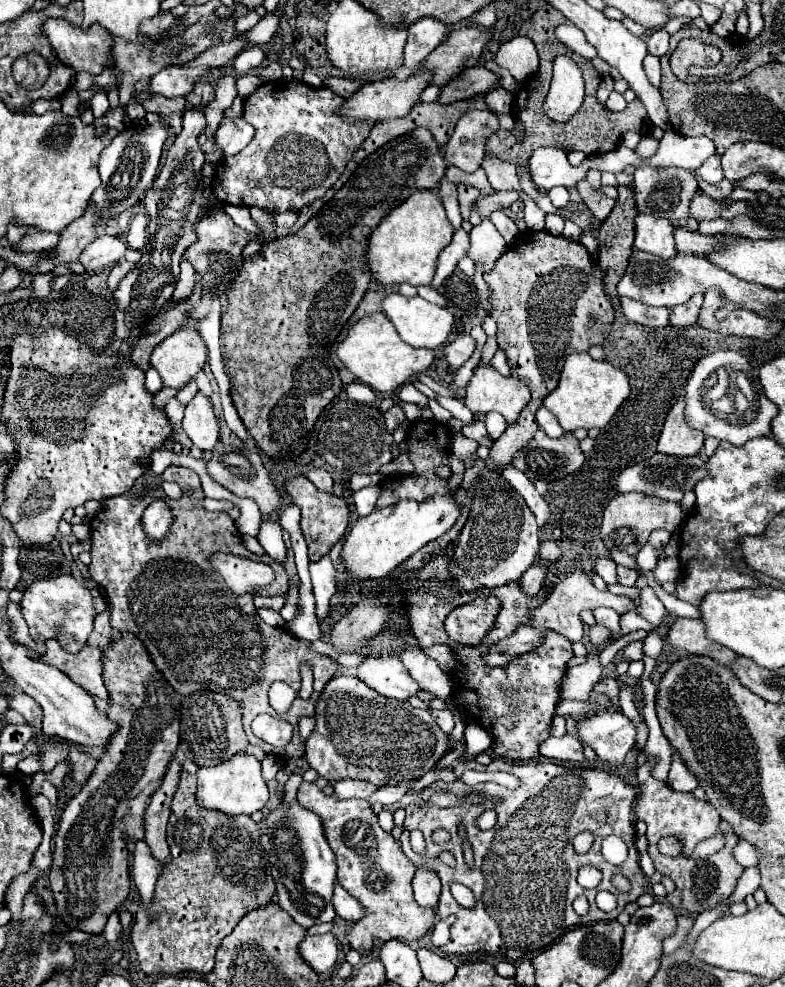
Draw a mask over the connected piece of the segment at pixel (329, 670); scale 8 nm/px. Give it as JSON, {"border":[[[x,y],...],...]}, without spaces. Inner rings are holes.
{"border":[[[168,466],[164,474],[154,478],[152,482],[156,484],[156,488],[160,488],[164,480],[178,482],[184,492],[180,500],[166,498],[162,490],[150,492],[150,500],[162,498],[174,512],[174,526],[164,540],[150,542],[140,528],[142,512],[148,506],[148,494],[134,504],[134,496],[138,496],[142,488],[140,480],[130,492],[110,498],[108,506],[100,510],[90,522],[90,574],[108,600],[108,608],[112,612],[110,626],[118,632],[134,634],[148,650],[154,666],[164,674],[164,678],[178,694],[186,696],[198,690],[210,690],[232,696],[242,706],[244,730],[252,744],[260,746],[266,754],[276,754],[278,758],[296,758],[304,754],[298,734],[298,718],[314,714],[314,706],[322,694],[322,688],[336,674],[338,666],[334,660],[328,660],[328,656],[312,652],[308,648],[308,642],[298,640],[290,632],[286,634],[282,628],[264,624],[254,608],[254,594],[236,598],[232,592],[228,592],[226,584],[208,562],[208,556],[212,552],[238,554],[270,564],[276,572],[276,580],[268,588],[258,590],[260,596],[288,598],[288,578],[284,566],[280,562],[274,562],[266,554],[258,556],[248,552],[242,544],[240,532],[234,526],[234,520],[226,512],[208,512],[204,508],[204,492],[194,470],[184,466]],[[302,664],[308,664],[314,674],[314,692],[310,700],[296,698],[286,714],[276,714],[268,704],[270,684],[274,680],[282,680],[290,688],[300,692]],[[262,712],[278,716],[294,726],[294,738],[290,740],[290,744],[286,744],[284,748],[276,748],[252,734],[250,722]]]}

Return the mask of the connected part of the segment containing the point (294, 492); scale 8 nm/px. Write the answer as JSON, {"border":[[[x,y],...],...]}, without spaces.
{"border":[[[296,476],[292,480],[284,482],[284,492],[290,496],[290,500],[302,510],[302,532],[304,538],[308,542],[308,556],[310,562],[318,562],[322,556],[326,556],[334,544],[338,544],[342,540],[342,536],[346,534],[346,526],[350,520],[350,510],[348,504],[342,496],[334,496],[330,492],[322,492],[318,490],[308,478],[304,476]]]}

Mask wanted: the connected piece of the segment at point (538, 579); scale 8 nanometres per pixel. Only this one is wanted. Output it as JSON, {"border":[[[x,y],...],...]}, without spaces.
{"border":[[[536,560],[522,576],[522,588],[526,590],[526,594],[530,594],[530,596],[538,594],[538,588],[544,582],[546,574],[548,574],[548,564]]]}

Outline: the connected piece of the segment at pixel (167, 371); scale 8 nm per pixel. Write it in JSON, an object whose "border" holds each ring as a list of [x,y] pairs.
{"border":[[[192,326],[180,328],[152,352],[152,366],[160,372],[164,386],[184,388],[198,370],[202,370],[208,348],[198,330]]]}

